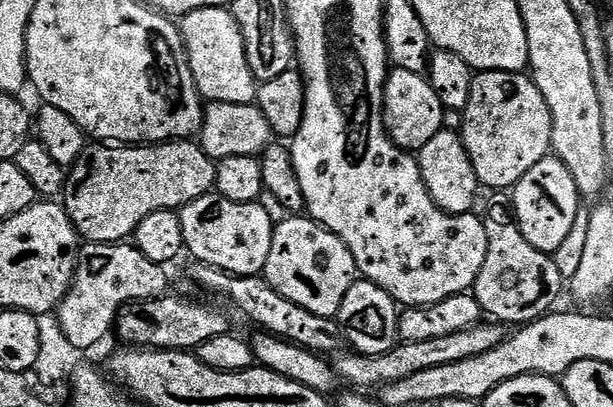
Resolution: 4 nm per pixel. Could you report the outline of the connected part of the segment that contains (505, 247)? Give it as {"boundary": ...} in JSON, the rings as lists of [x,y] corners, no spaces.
{"boundary":[[[493,192],[488,196],[489,207],[483,213],[487,232],[487,260],[483,262],[471,292],[490,319],[502,324],[534,322],[556,307],[553,305],[560,300],[561,289],[566,289],[567,281],[550,255],[527,244],[523,232],[517,227],[512,193]]]}

